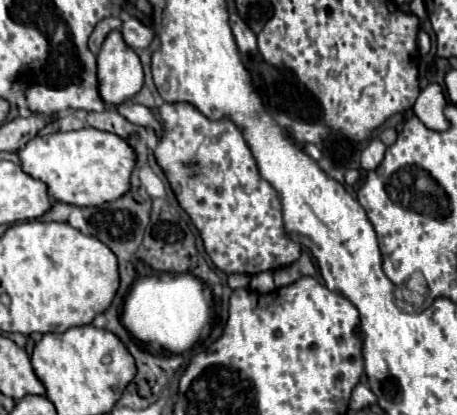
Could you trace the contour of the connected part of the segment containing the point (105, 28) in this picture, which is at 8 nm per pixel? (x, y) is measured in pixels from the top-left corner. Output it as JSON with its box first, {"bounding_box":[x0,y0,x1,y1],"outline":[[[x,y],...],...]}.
{"bounding_box":[88,17,122,55],"outline":[[[106,17],[106,19],[102,19],[102,21],[94,27],[94,31],[92,31],[92,35],[90,35],[90,41],[88,41],[90,51],[92,51],[94,55],[98,55],[102,43],[104,43],[104,39],[106,39],[106,35],[108,35],[112,29],[120,29],[120,27],[122,27],[122,21],[120,21],[118,17]]]}

